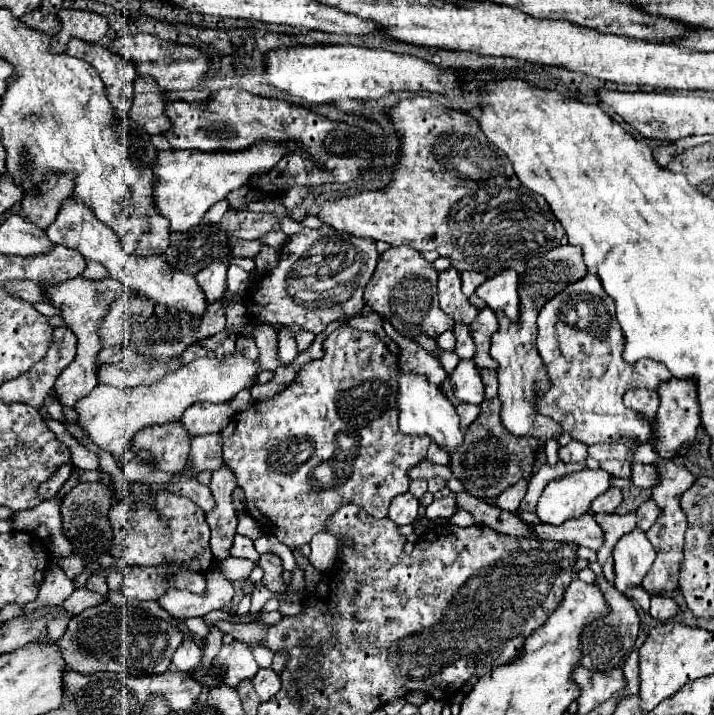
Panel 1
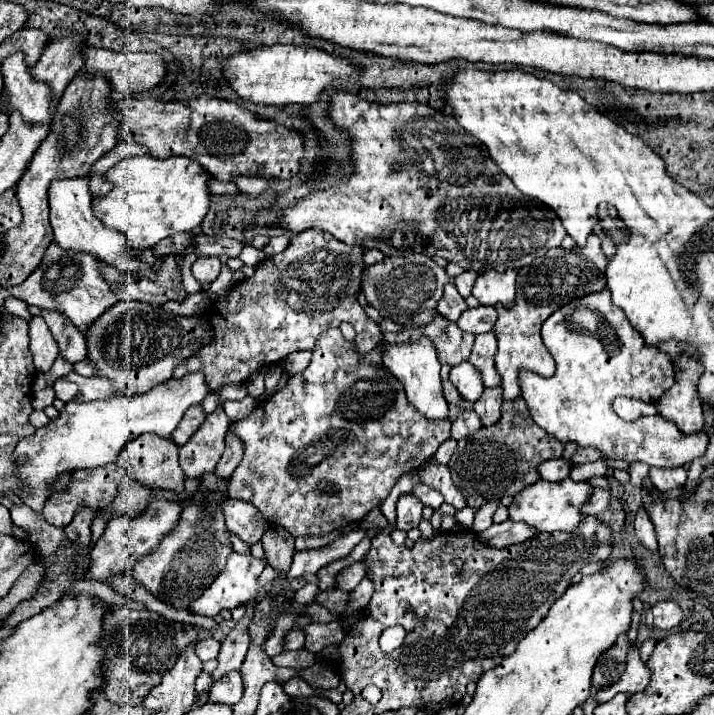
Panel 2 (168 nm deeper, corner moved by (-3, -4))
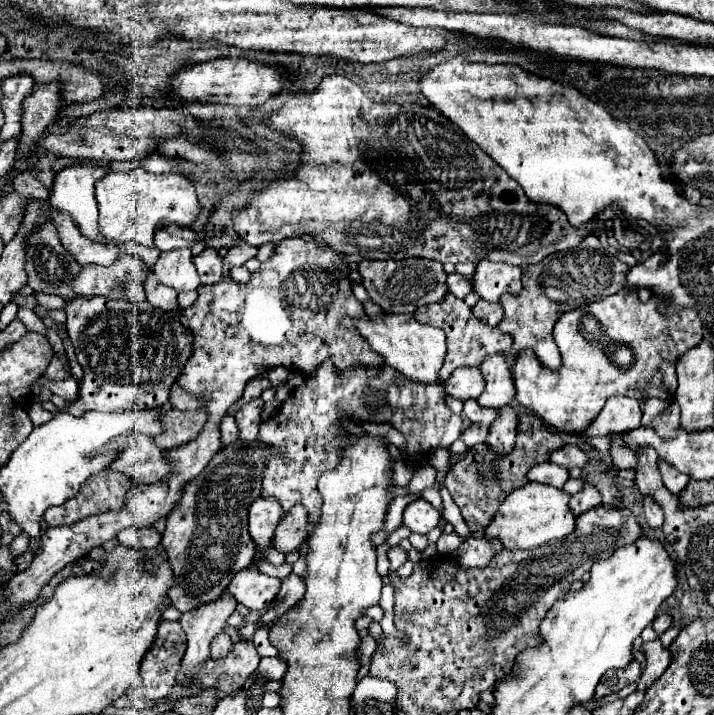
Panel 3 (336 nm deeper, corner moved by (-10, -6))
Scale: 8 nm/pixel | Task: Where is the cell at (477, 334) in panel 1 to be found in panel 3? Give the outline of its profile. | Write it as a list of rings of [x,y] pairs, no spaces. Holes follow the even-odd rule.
[[[492,354],[486,356],[480,372],[486,380],[486,388],[478,398],[480,406],[488,406],[488,408],[500,408],[512,402],[514,398],[514,380],[512,380],[512,372],[506,364],[504,354]]]

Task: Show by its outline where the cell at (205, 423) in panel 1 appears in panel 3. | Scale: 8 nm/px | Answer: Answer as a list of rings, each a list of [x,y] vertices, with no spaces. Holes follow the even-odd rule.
[[[174,408],[174,412],[168,410],[164,416],[164,432],[162,432],[162,436],[156,436],[154,442],[162,450],[166,450],[166,448],[172,450],[172,448],[184,446],[204,430],[206,422],[208,422],[206,410],[194,410],[194,412],[182,412],[176,408]]]

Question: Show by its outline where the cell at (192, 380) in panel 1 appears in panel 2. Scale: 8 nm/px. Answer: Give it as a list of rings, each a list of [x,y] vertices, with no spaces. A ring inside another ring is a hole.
[[[195,372],[187,374],[181,380],[171,378],[169,382],[163,382],[161,386],[155,386],[153,390],[131,398],[113,396],[93,402],[67,402],[55,420],[51,420],[43,428],[37,428],[33,436],[25,438],[15,448],[13,460],[17,462],[17,474],[21,476],[19,498],[25,506],[41,512],[59,474],[111,464],[117,460],[127,442],[145,432],[157,434],[161,438],[171,436],[185,410],[193,404],[199,404],[205,394],[209,394],[209,388],[205,386],[203,374]]]

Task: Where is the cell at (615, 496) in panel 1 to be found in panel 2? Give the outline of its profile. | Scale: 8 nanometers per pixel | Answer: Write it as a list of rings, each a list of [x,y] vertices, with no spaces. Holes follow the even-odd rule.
[[[593,488],[593,496],[589,496],[589,500],[583,504],[581,512],[583,514],[599,516],[605,508],[609,508],[609,490],[605,490],[605,488]]]

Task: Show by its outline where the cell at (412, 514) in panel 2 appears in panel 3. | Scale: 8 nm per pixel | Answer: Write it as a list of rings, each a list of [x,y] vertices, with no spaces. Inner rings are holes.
[[[416,500],[404,510],[404,524],[416,534],[428,534],[438,524],[438,518],[438,510],[434,510],[426,500]]]

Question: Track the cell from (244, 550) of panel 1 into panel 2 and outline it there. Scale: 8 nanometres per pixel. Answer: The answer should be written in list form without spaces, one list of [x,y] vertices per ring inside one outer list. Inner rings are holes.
[[[233,552],[227,558],[227,566],[221,576],[217,576],[213,586],[205,590],[205,594],[195,600],[189,610],[201,616],[215,616],[223,608],[237,608],[253,602],[261,592],[259,576],[265,566],[265,560]]]

